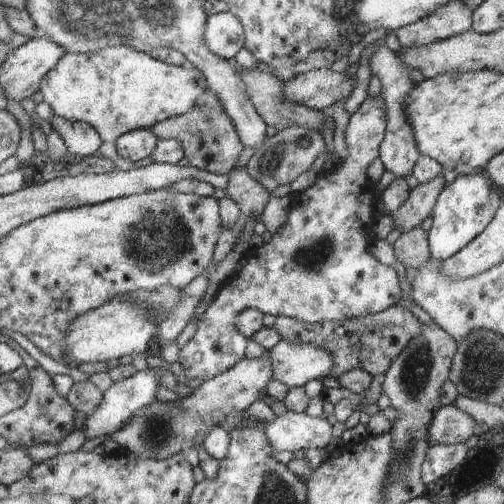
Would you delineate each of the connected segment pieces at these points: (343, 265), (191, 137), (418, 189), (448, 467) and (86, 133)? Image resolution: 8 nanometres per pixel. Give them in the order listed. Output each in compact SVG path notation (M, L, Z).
M380 94L374 97L368 96L367 99L355 110L355 113L349 116L349 122L345 126L345 160L338 162L337 165L330 172L320 172L311 186L311 193L307 193L301 199L299 204L293 204L287 212L287 218L285 218L285 224L277 228L277 232L271 236L269 242L265 242L262 246L251 247L248 246L243 254L242 268L237 274L231 276L225 284L223 284L217 294L211 301L211 304L207 307L207 310L203 312L203 316L199 319L197 324L197 330L193 334L193 338L189 338L189 342L180 350L179 363L183 368L184 375L189 379L197 378L202 381L214 378L216 375L227 371L232 368L240 359L245 358L246 354L246 339L241 337L237 328L234 326L235 319L241 314L241 312L247 309L259 310L263 315L269 314L277 317L282 315L283 317L293 318L305 323L317 323L320 321L337 321L347 318L358 318L369 314L379 313L391 306L398 305L400 300L400 288L398 286L398 280L395 277L395 273L392 267L380 264L373 256L368 252L369 246L375 241L372 226L375 223L374 220L374 202L375 192L371 192L371 182L369 182L366 176L366 169L378 156L378 147L383 141L384 131L386 130L386 115L384 112L384 105Z
M209 87L202 92L197 103L185 115L166 119L155 124L150 130L159 140L179 140L186 151L189 167L207 170L216 175L227 175L235 168L238 157L245 147L238 137L233 120L227 117L225 109L222 108L222 102Z
M442 173L436 175L432 180L425 183L419 183L408 193L408 198L401 204L401 207L389 214L393 225L401 228L401 232L412 230L419 227L425 218L431 215L435 200L441 190L446 186Z
M464 443L429 444L425 448L425 457L420 465L423 485L433 483L440 477L452 472L465 458L468 448Z
M53 115L52 129L57 130L73 156L98 156L104 141L93 125L84 121L69 121Z

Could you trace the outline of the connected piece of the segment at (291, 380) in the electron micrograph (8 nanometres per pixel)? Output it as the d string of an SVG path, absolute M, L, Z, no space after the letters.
M281 340L267 354L273 379L289 389L330 376L334 361L326 349Z

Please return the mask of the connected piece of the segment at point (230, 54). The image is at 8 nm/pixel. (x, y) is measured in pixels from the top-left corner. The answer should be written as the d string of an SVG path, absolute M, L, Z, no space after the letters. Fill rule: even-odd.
M228 13L206 16L203 34L206 48L225 61L233 60L243 47L243 32L238 21Z

